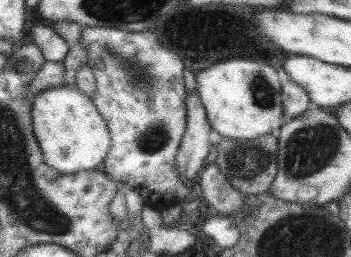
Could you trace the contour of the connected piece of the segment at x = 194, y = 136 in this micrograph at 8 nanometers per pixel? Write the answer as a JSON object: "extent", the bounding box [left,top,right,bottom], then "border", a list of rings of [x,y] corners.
{"extent":[175,90,214,181],"border":[[[196,90],[186,96],[186,107],[186,129],[180,140],[175,162],[180,178],[192,181],[206,165],[214,134]]]}

